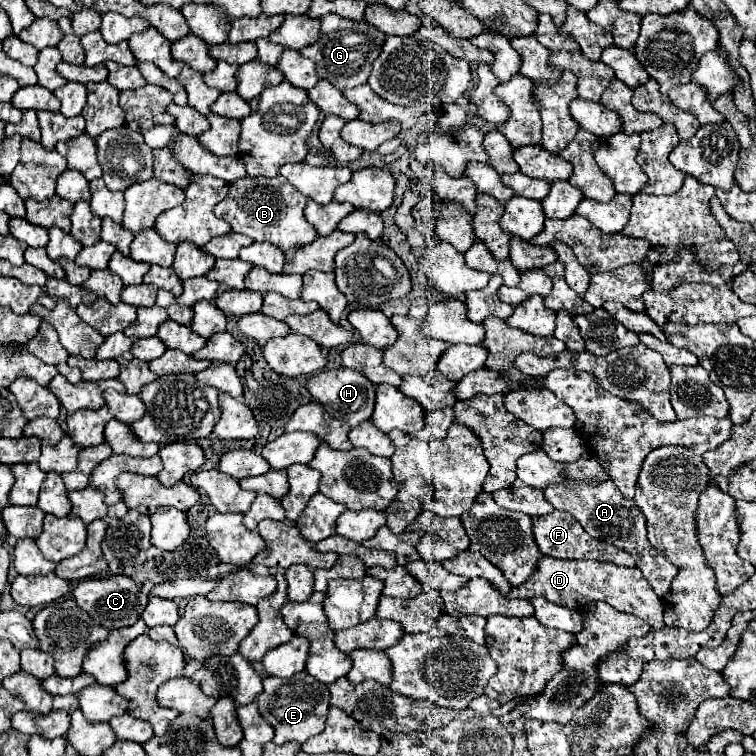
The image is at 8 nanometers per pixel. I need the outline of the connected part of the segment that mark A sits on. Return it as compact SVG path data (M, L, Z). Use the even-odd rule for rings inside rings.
M565 482L559 486L547 486L545 494L557 510L565 510L571 516L575 516L587 534L591 534L599 540L611 542L617 548L629 552L635 558L637 568L643 572L649 586L653 588L653 592L659 598L665 598L671 592L671 582L677 576L677 566L673 566L665 556L661 556L649 544L647 530L645 530L645 516L633 504L633 500L627 500L621 496L621 492L617 490L617 486L613 482L603 482L599 486L587 486L587 484L579 486L573 482Z

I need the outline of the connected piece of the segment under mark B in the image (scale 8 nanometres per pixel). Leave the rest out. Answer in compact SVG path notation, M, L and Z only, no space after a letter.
M283 176L275 178L241 178L229 184L229 192L223 202L215 206L215 216L231 224L233 232L245 234L255 242L271 242L281 250L311 244L317 238L315 228L305 220L303 210L309 198L291 186Z

